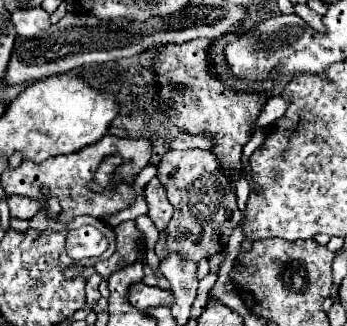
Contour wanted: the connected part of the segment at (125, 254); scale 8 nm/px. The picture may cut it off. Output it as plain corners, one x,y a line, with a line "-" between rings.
125,221
121,225
117,225
115,227
115,237
117,237
115,253
105,261
95,263
95,271
101,277
109,277
111,273
139,261
139,251
145,247
143,235
135,227
135,221

